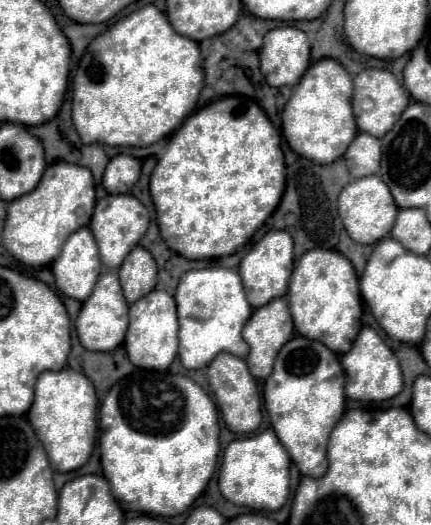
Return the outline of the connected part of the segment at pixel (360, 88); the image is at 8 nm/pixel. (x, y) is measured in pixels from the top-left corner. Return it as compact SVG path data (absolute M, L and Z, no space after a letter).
M365 69L365 71L361 71L353 79L353 87L355 87L353 115L355 115L359 131L375 135L375 137L383 137L395 125L395 121L399 119L399 115L407 107L407 103L409 103L407 91L399 85L395 75L385 71L385 69Z

